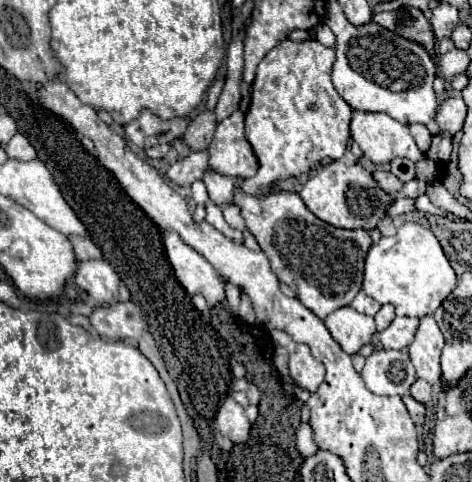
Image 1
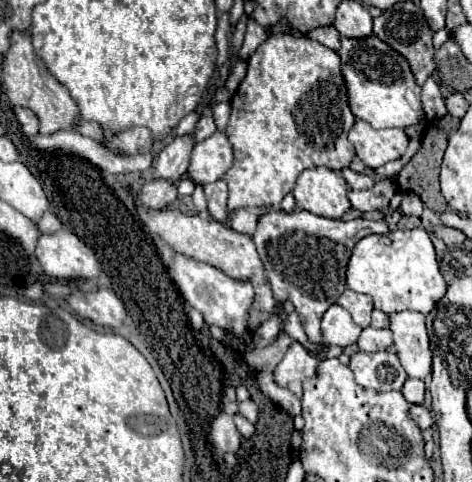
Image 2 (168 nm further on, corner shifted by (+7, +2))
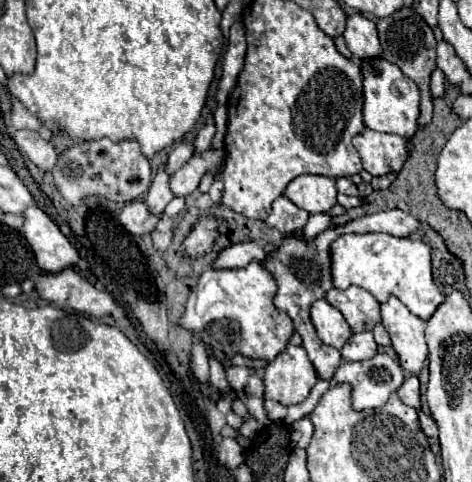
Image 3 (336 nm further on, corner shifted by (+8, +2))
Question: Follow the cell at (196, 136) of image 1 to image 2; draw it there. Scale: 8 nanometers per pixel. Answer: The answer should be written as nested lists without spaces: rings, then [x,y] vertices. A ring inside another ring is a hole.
[[[175,137],[171,145],[165,145],[155,163],[155,179],[165,179],[169,183],[179,183],[189,165],[189,155],[193,151],[191,137]]]

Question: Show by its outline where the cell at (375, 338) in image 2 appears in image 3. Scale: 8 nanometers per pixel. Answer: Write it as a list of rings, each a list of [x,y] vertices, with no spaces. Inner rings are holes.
[[[372,331],[354,333],[348,343],[342,347],[342,359],[344,361],[364,361],[378,353],[378,343],[374,341]]]

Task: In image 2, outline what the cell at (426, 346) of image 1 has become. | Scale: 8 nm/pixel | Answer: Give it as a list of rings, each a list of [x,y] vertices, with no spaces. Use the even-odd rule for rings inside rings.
[[[415,311],[389,315],[393,345],[409,377],[425,379],[431,373],[431,347],[425,329],[425,317]]]

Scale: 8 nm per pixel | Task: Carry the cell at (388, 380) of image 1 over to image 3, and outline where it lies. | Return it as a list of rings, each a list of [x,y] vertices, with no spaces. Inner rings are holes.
[[[376,353],[366,361],[344,361],[336,369],[334,381],[352,385],[354,409],[362,411],[382,407],[388,401],[390,393],[398,391],[402,385],[404,371],[398,359],[390,357],[388,353]]]

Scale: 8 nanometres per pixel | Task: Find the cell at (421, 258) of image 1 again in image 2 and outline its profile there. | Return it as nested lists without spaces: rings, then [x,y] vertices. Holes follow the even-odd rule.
[[[425,229],[389,231],[387,235],[363,237],[347,263],[347,287],[355,293],[371,295],[375,309],[391,315],[397,311],[419,311],[427,315],[445,295],[447,283],[439,271],[433,243]]]

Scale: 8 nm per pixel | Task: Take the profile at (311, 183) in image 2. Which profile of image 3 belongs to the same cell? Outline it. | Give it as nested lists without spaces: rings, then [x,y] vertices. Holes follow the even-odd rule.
[[[300,175],[288,183],[284,195],[308,213],[330,211],[338,203],[336,181],[324,175]]]

